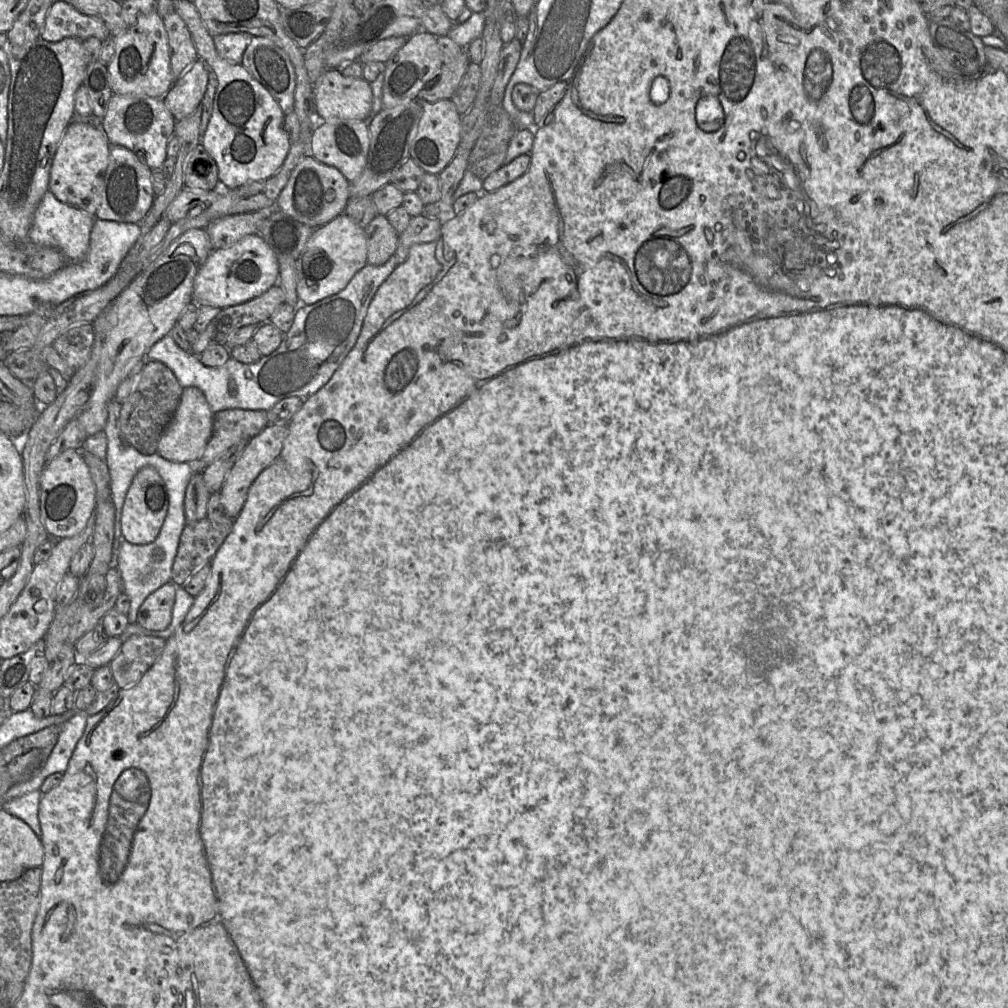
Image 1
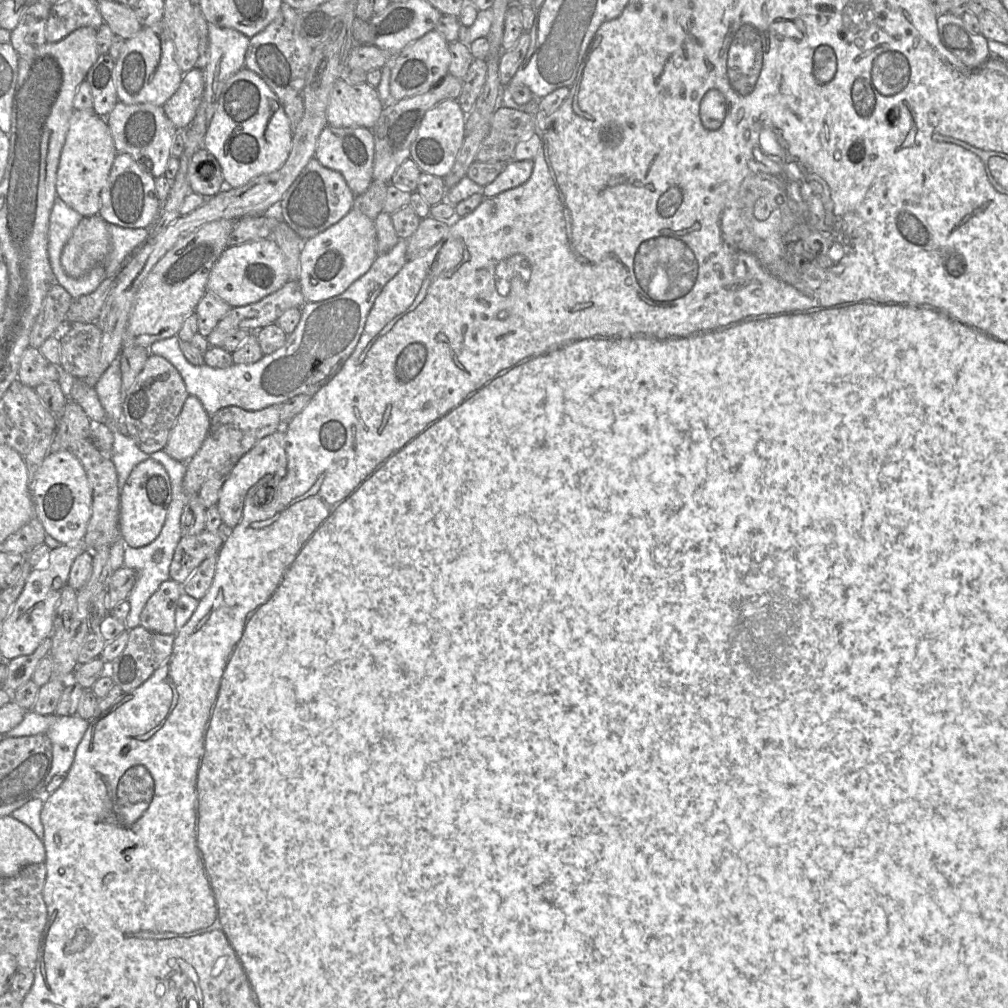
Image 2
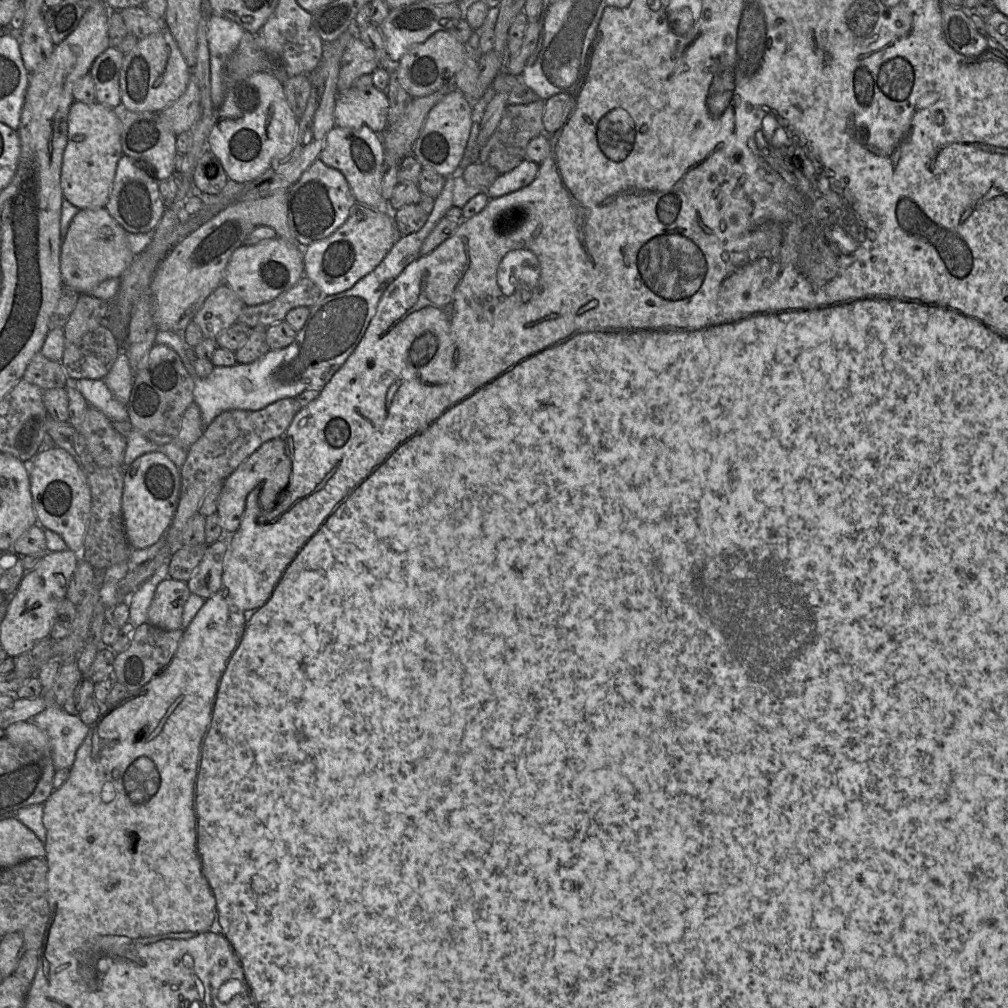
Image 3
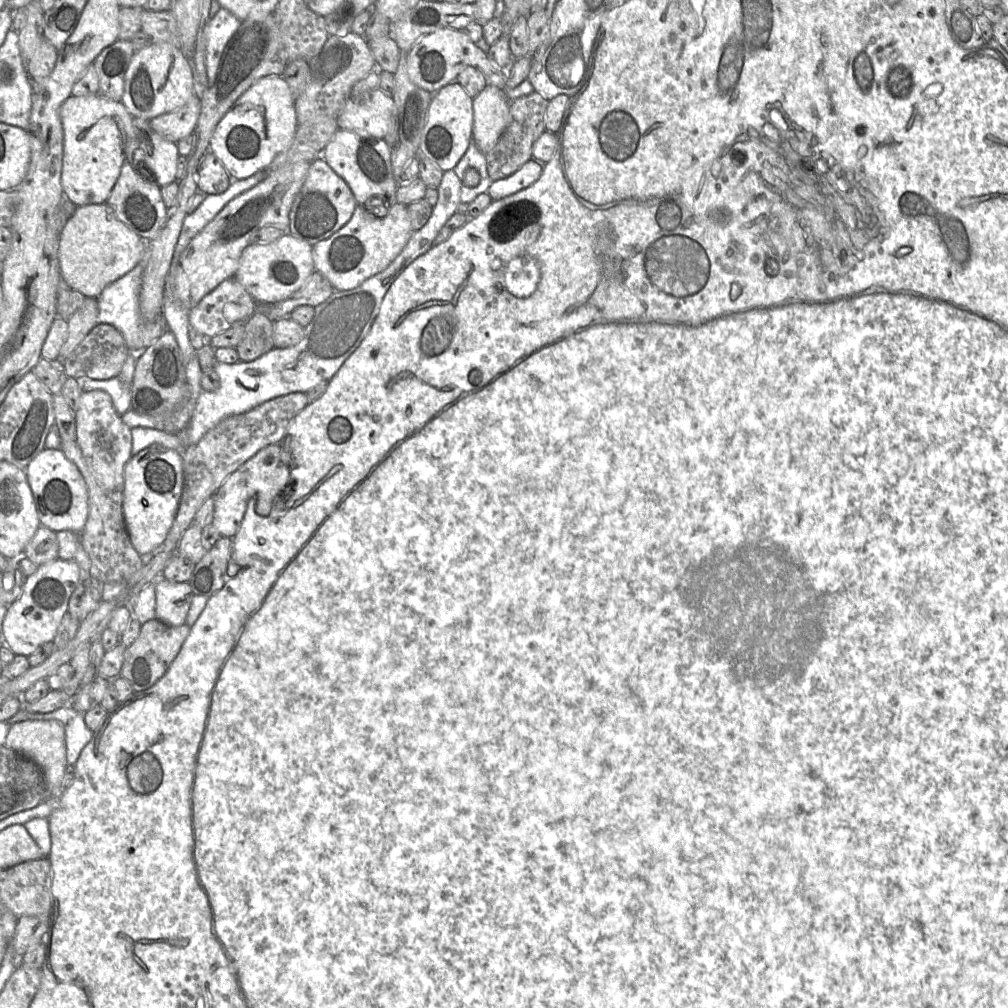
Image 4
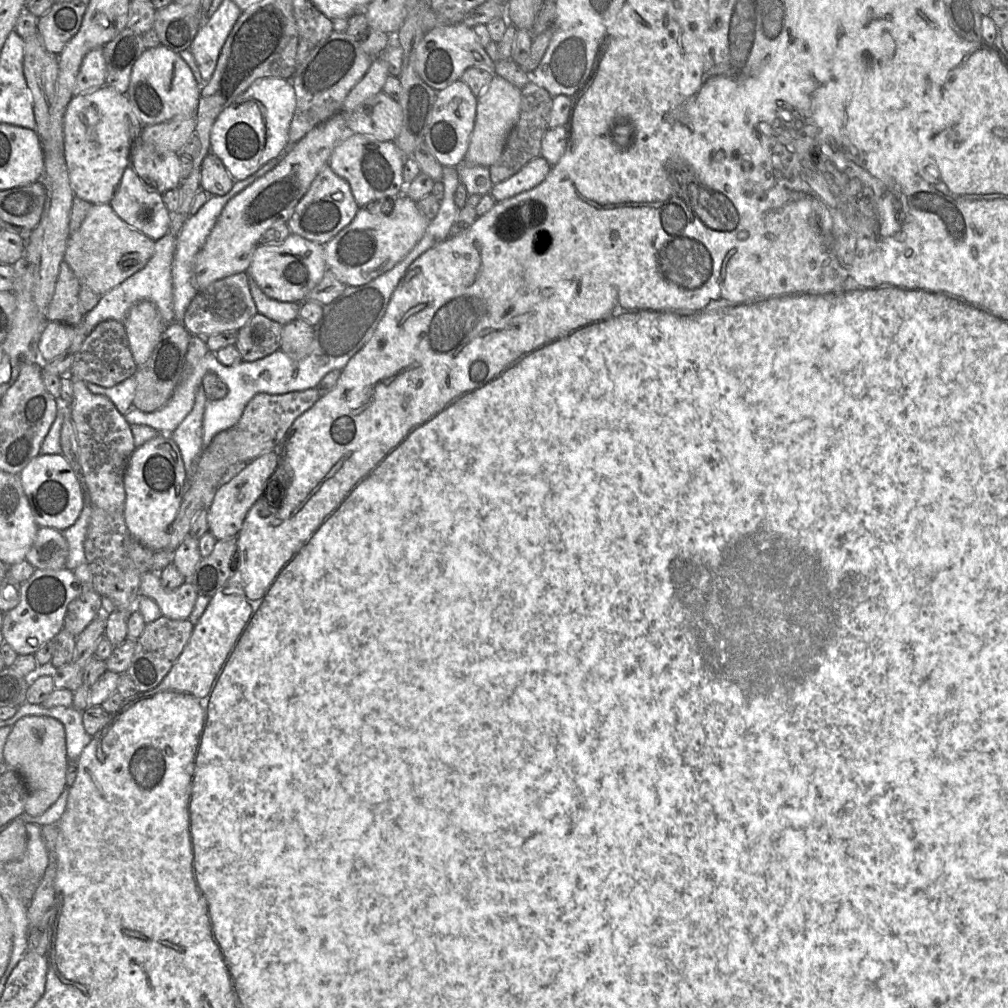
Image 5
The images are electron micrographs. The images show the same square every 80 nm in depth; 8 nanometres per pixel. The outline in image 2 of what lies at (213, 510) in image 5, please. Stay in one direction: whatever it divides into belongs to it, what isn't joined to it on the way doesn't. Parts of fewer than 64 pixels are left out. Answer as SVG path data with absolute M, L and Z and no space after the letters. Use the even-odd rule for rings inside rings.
M280 429L261 439L236 463L224 482L217 507L223 521L223 529L231 530L243 516L245 497L249 489L266 475L284 477L287 468L285 431Z

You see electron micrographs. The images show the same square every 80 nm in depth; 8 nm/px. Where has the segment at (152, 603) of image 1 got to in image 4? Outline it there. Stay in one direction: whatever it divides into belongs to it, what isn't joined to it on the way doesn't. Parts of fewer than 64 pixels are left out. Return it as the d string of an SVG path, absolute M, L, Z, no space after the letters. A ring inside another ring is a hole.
M163 577L156 579L153 584L156 619L171 626L185 624L194 595L190 584L171 582Z

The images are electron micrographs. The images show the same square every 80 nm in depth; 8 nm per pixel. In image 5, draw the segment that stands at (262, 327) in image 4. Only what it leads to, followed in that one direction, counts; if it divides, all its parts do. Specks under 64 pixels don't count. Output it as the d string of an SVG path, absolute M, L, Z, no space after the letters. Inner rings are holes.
M257 313L240 330L235 346L244 362L253 362L280 350L282 325Z

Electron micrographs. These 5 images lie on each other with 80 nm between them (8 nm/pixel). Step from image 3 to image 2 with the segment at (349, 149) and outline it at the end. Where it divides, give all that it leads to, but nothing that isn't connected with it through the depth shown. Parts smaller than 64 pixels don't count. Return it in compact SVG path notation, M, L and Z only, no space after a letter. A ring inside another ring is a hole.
M327 125L321 132L315 158L329 169L340 172L355 195L365 192L373 182L375 143L373 131L366 127L334 127Z

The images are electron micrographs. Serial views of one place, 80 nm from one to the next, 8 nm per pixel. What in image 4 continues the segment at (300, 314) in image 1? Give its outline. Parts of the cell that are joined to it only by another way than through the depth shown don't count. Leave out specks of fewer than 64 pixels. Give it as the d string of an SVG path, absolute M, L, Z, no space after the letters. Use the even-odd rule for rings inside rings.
M453 169L445 171L438 187L438 200L428 222L413 232L402 251L384 270L364 280L356 288L334 290L325 302L314 307L314 317L304 328L304 336L297 345L286 349L273 348L251 362L216 362L213 367L219 376L220 386L214 392L204 391L201 387L201 367L195 352L185 367L189 395L184 405L189 405L193 412L187 428L177 433L183 444L196 444L227 416L246 413L264 402L290 393L306 394L321 382L330 381L371 331L391 285L415 259L433 246L441 228L456 212L460 204L461 186L462 181ZM146 258L132 271L108 285L96 298L98 303L98 324L110 324L123 336L130 353L141 352L153 344L166 330L167 324L160 314L152 323L144 324L139 311L139 299Z

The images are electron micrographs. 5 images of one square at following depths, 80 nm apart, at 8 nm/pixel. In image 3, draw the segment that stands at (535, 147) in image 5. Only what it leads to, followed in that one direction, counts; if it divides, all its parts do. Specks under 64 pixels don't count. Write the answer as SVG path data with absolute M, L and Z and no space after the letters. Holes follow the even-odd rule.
M540 99L528 104L508 104L498 126L480 148L478 161L495 168L500 175L513 170L527 159L527 145L543 133L544 104L545 101Z

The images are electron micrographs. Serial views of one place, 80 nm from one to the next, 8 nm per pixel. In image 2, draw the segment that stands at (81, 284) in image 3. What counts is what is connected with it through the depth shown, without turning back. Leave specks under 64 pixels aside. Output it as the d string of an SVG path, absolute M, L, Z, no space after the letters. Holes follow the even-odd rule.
M99 215L83 217L61 255L61 265L69 276L80 278L103 265L111 248L108 227Z

